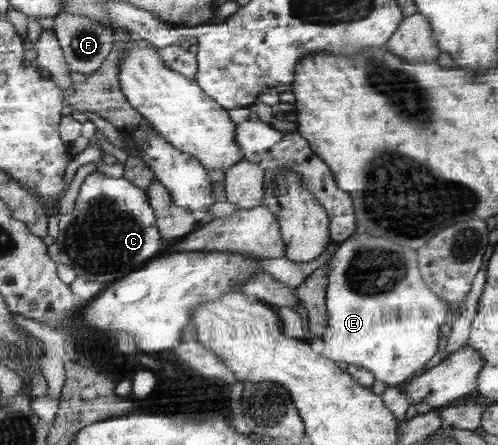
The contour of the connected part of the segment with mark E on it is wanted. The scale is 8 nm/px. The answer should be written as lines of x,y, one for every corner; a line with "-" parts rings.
357,232
336,244
326,268
328,327
319,348
321,354
368,368
386,386
413,380
433,360
441,348
441,336
459,316
426,285
417,251

